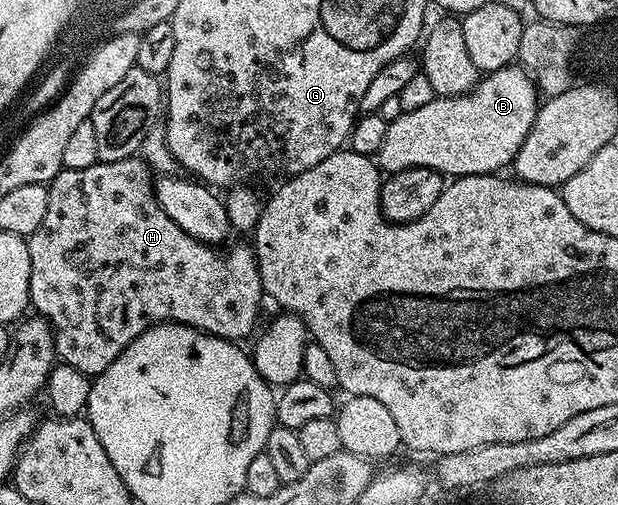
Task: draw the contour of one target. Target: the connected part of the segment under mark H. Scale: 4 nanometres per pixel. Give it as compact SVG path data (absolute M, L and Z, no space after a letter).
M136 156L117 160L116 162L98 161L94 166L84 170L60 170L58 176L47 186L49 192L49 209L45 212L45 220L37 232L33 232L27 238L29 248L29 292L31 293L30 305L38 317L45 318L51 323L55 331L55 352L58 361L64 366L72 366L74 370L79 370L82 374L94 376L105 372L121 352L125 352L127 345L141 332L145 332L151 326L159 326L163 322L176 322L197 328L206 334L212 334L218 338L227 338L233 343L238 343L239 338L243 338L255 326L255 321L259 318L259 305L265 302L261 276L259 275L259 265L255 259L255 251L250 245L235 246L231 250L231 255L226 258L223 254L218 254L214 245L198 242L189 232L181 232L169 216L157 204L155 199L155 184L153 181L153 171L142 157Z

